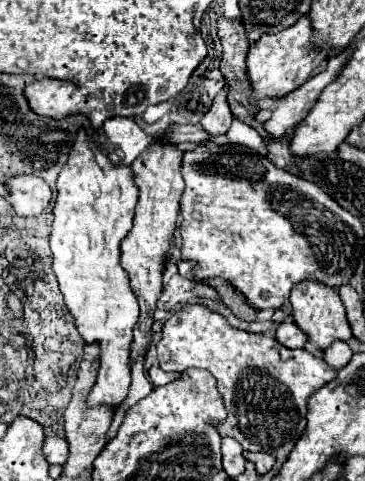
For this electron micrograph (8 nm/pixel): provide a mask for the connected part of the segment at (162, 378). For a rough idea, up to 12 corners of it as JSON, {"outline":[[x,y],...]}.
{"outline":[[152,365],[148,373],[156,387],[172,383],[178,373],[166,373],[158,365]]}

